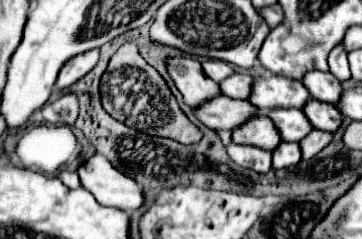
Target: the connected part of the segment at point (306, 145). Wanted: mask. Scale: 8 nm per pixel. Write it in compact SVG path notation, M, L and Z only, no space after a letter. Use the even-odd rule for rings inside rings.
M312 130L312 134L308 134L308 138L302 138L298 144L300 144L300 152L302 152L302 158L308 160L312 158L316 152L320 152L328 142L330 142L332 134L330 132L322 132L322 130Z

